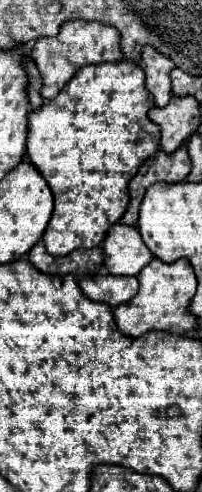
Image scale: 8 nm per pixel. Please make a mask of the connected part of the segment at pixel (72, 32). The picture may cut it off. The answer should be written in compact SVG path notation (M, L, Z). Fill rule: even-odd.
M72 20L60 28L60 34L54 38L40 38L32 44L30 58L34 60L40 76L42 76L42 88L40 96L44 100L52 100L64 84L74 76L78 66L96 64L96 62L116 62L122 58L120 46L118 46L120 34L116 28L102 24L102 22L84 22L84 20ZM66 42L66 44L64 44Z

